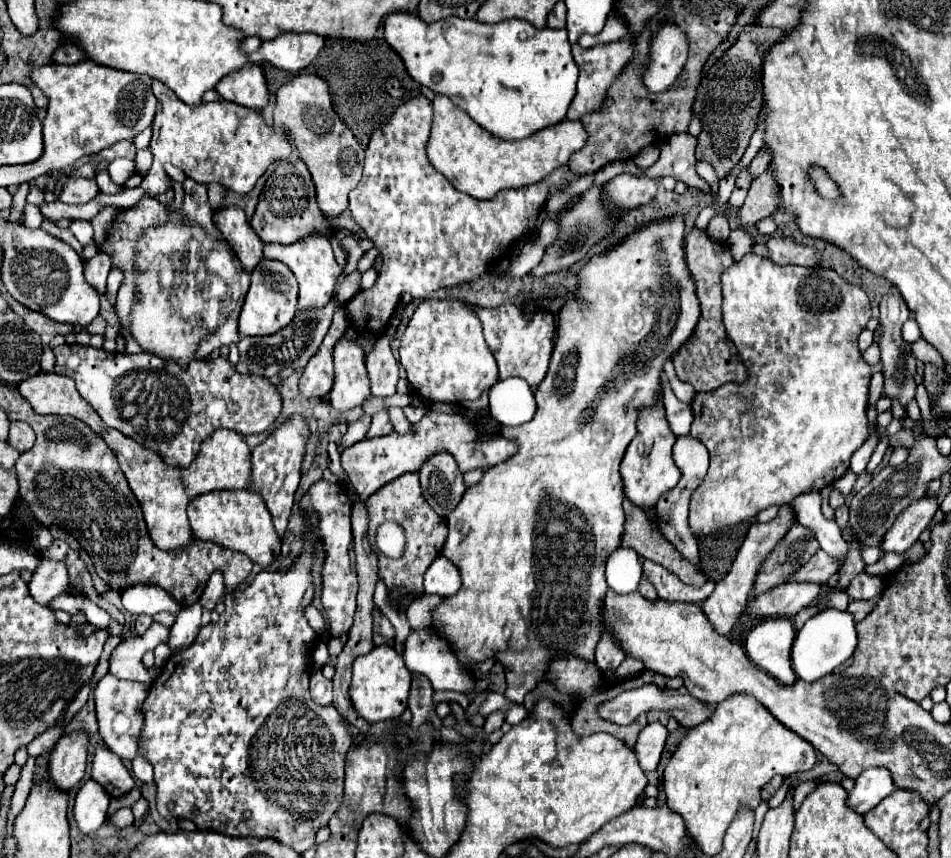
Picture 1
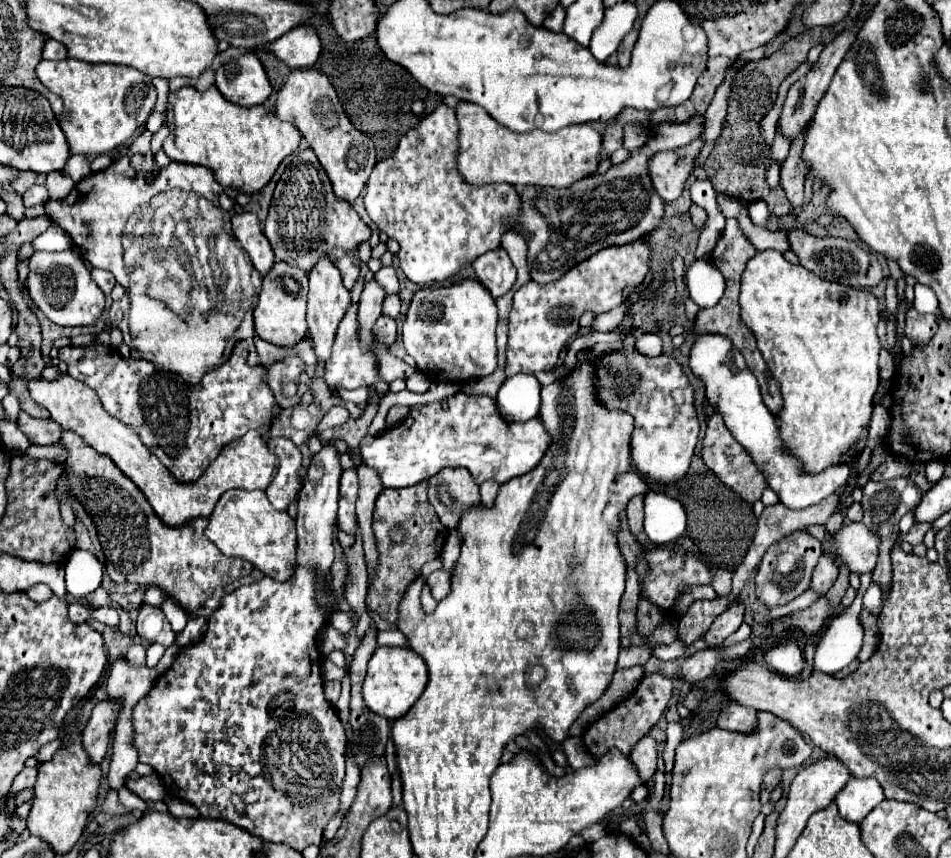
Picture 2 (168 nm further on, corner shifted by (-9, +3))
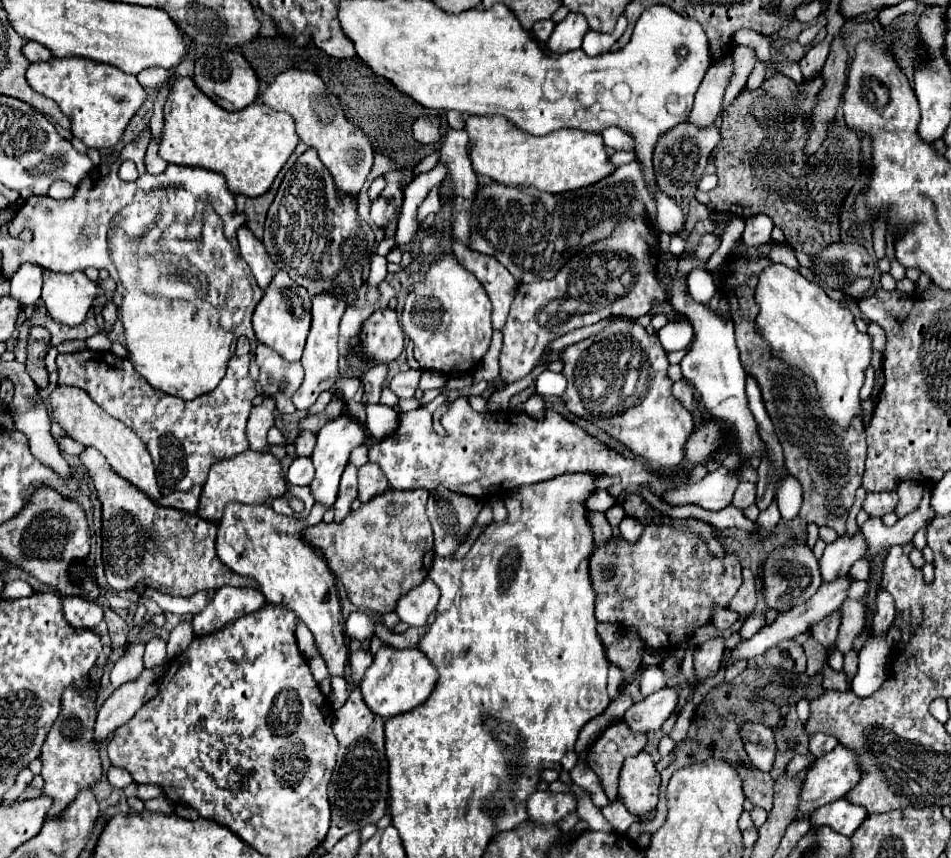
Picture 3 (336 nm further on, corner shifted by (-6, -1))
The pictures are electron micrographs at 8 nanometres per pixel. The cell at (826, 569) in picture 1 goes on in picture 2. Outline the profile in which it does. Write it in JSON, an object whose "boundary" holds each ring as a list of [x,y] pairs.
{"boundary":[[[849,523],[841,527],[837,537],[831,539],[831,549],[825,551],[831,557],[837,557],[849,565],[855,573],[869,573],[875,569],[879,555],[877,533],[867,529],[863,523]]]}

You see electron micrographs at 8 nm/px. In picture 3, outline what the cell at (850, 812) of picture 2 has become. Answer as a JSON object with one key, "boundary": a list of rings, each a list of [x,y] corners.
{"boundary":[[[846,797],[832,801],[828,805],[824,805],[822,809],[818,809],[818,813],[814,813],[814,825],[828,825],[834,831],[838,831],[840,835],[850,837],[866,819],[868,811],[862,805],[854,805],[852,801],[848,801]]]}

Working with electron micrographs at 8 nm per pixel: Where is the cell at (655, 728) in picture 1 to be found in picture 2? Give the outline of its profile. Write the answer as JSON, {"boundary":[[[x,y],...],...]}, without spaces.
{"boundary":[[[647,735],[639,741],[639,745],[633,747],[633,751],[629,755],[631,763],[635,765],[635,769],[641,777],[641,783],[645,783],[645,785],[651,781],[651,777],[657,771],[657,759],[659,759],[657,749],[659,749],[659,743]]]}

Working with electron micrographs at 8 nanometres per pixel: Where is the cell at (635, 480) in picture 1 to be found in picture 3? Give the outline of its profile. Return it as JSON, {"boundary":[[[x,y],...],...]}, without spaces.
{"boundary":[[[614,321],[602,333],[588,337],[562,351],[564,373],[568,377],[568,389],[562,395],[566,407],[596,427],[606,431],[610,437],[628,447],[634,455],[644,457],[648,463],[658,467],[676,467],[682,463],[684,447],[694,431],[692,413],[672,395],[674,381],[668,377],[668,359],[656,335],[648,335],[644,327],[630,321]]]}

